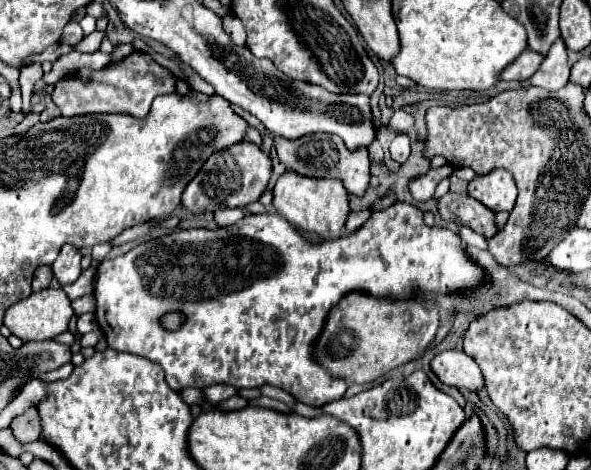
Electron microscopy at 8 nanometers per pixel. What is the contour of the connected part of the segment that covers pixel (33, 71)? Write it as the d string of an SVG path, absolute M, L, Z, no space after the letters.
M33 63L20 70L19 82L21 87L23 112L30 107L34 84L36 84L43 74L42 66L39 63Z

